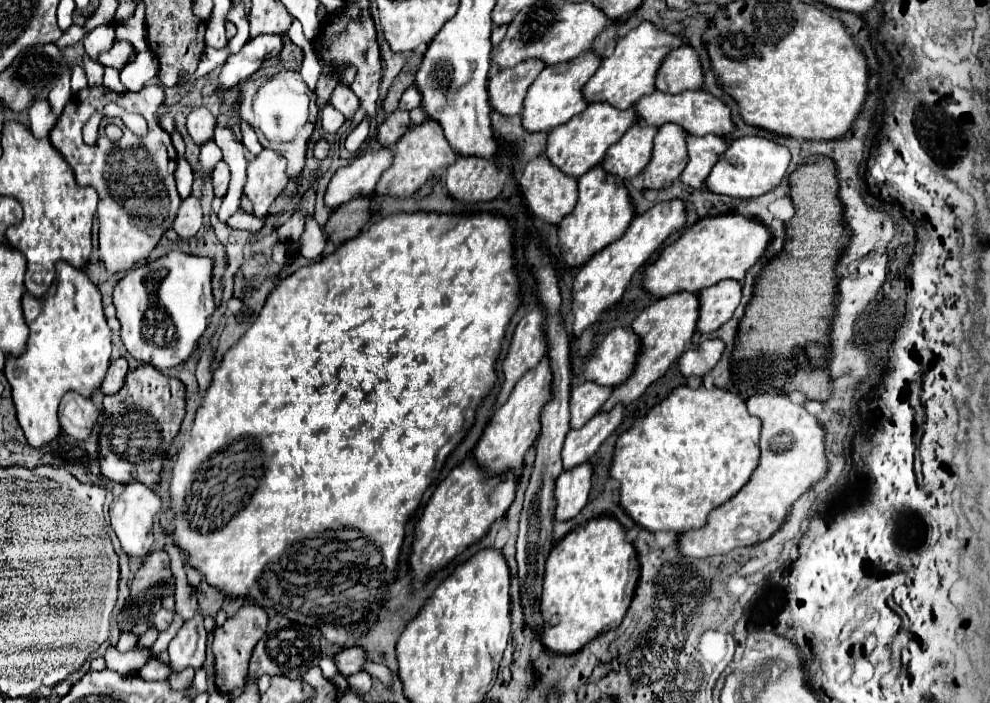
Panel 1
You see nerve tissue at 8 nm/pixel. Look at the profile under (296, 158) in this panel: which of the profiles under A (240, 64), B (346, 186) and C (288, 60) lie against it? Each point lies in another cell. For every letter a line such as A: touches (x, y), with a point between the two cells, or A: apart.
A: touches (245, 79)
B: apart
C: touches (289, 69)

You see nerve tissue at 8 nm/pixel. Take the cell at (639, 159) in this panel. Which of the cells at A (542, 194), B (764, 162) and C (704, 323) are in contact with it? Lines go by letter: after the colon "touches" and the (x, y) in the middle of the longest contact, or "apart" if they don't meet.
A: apart
B: apart
C: apart

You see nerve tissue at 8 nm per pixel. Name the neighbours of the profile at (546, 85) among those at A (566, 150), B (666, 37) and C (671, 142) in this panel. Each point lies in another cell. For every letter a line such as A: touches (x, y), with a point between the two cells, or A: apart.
A: touches (569, 119)
B: touches (587, 81)
C: apart

